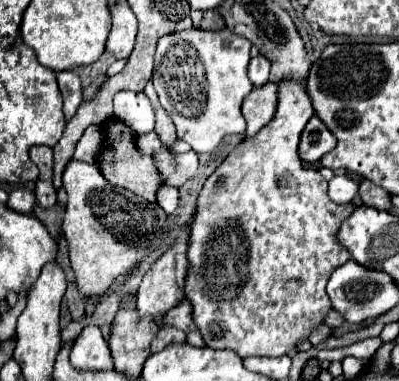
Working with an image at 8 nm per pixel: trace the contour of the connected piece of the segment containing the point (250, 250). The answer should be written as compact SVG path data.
M281 79L277 83L277 101L279 103L277 103L275 117L255 137L247 137L241 145L237 145L225 157L225 161L213 171L213 175L207 179L207 183L205 183L205 187L203 187L199 199L197 199L197 213L193 217L191 237L189 237L189 275L187 275L187 283L185 283L185 297L193 303L195 325L199 327L207 347L211 347L211 349L231 349L241 359L253 357L253 355L279 357L279 355L287 355L291 349L297 349L297 341L307 339L311 329L321 325L323 317L331 309L331 301L327 299L327 293L325 293L327 279L331 277L331 273L339 265L343 265L351 259L347 249L337 243L337 231L339 231L343 219L347 219L355 211L355 205L353 203L343 203L341 205L341 203L331 201L329 195L327 195L327 181L319 175L317 169L307 167L299 159L299 153L297 153L301 131L305 129L307 121L315 115L313 107L311 107L311 97L307 95L305 83L297 83L293 79Z

